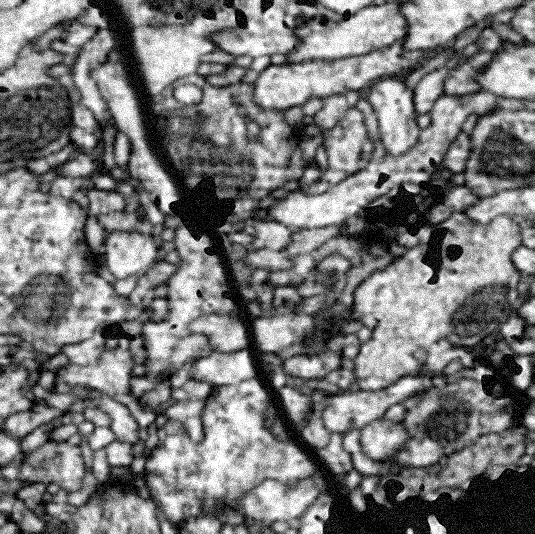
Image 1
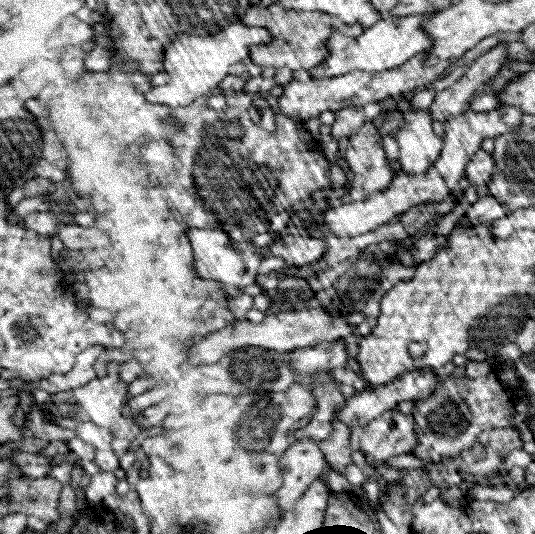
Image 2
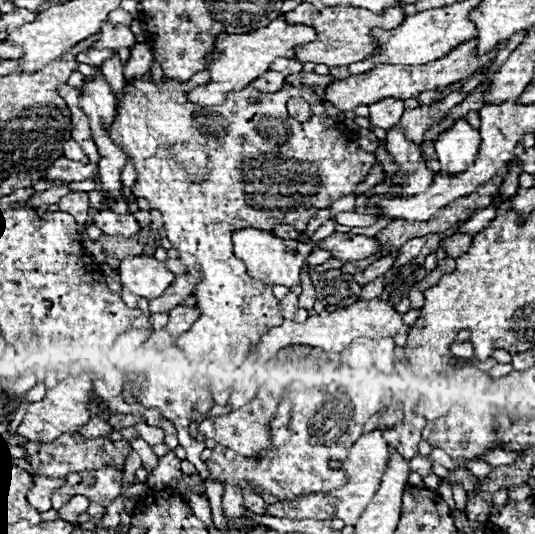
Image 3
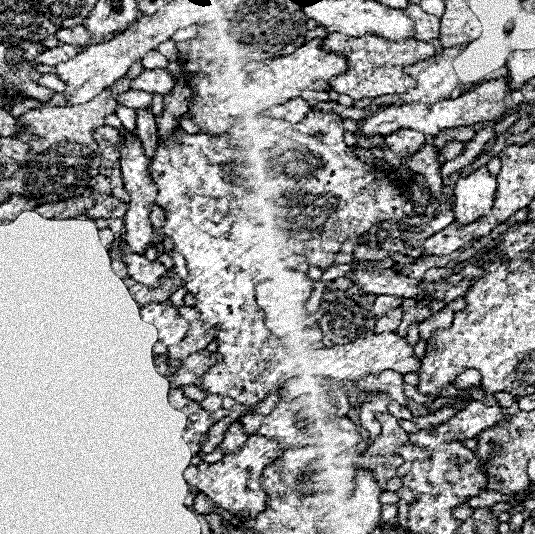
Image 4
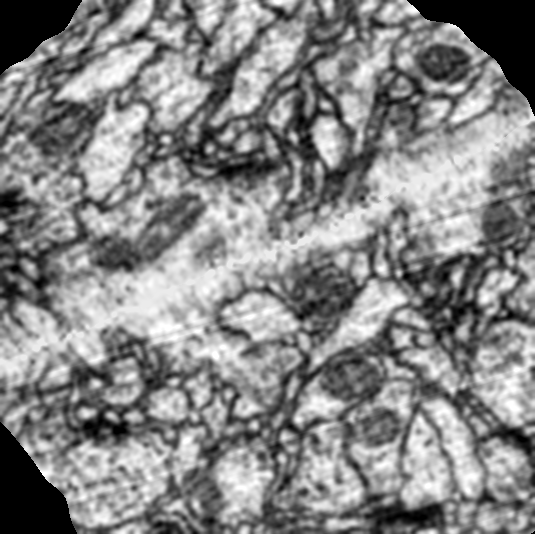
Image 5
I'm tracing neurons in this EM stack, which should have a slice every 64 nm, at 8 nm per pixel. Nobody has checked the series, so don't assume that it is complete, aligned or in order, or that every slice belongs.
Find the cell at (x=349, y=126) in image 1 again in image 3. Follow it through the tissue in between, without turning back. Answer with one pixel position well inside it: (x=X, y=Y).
(x=409, y=157)

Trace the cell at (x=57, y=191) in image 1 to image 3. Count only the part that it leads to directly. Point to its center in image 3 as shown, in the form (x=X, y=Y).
(x=76, y=203)

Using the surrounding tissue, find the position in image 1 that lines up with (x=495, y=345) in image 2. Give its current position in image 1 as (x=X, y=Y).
(x=479, y=330)

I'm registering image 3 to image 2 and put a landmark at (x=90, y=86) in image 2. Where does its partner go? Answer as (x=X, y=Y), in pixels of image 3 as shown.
(x=131, y=86)

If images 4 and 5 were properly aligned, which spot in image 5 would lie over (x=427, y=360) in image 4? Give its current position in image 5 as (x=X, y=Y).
(x=413, y=280)

